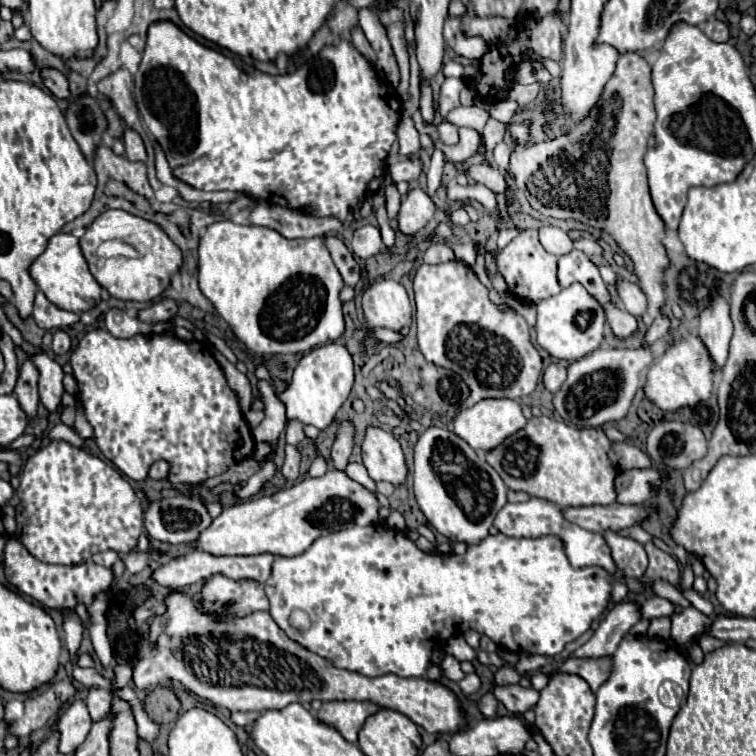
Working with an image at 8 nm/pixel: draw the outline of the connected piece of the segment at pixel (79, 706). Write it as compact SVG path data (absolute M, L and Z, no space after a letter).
M74 700L68 710L62 714L58 722L60 732L60 752L74 752L88 736L94 720L88 712L88 706L84 700Z

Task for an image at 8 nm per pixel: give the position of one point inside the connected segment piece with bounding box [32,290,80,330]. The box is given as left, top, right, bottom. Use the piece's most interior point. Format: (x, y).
(47, 316)

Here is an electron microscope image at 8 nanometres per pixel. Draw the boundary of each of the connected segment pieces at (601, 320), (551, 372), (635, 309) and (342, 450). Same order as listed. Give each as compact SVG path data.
M572 284L564 288L560 294L542 300L538 306L536 334L538 344L550 352L550 356L558 360L580 360L582 356L594 352L604 336L606 336L606 312L604 306L582 288L582 284Z
M550 364L546 370L544 370L544 386L552 392L552 394L556 394L560 388L562 388L562 384L566 382L566 366L564 364Z
M618 278L616 292L618 292L618 298L620 298L626 312L630 312L634 316L640 316L642 312L646 312L646 296L632 280Z
M344 422L344 424L340 424L334 446L330 450L330 464L336 470L346 470L348 458L352 454L352 446L354 446L354 428L352 428L352 424Z

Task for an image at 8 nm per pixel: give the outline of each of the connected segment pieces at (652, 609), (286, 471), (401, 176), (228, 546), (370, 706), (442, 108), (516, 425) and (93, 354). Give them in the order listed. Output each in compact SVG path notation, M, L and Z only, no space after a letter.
M652 596L640 604L640 618L644 618L644 620L670 616L672 612L674 612L674 604L664 598L658 598L658 596Z
M286 444L285 446L285 460L282 474L288 481L295 481L300 476L299 467L301 462L301 454L296 446Z
M404 160L404 162L390 164L390 178L392 178L394 184L412 182L412 180L416 180L420 176L420 172L422 172L422 162L420 160L416 160L416 162Z
M328 470L320 478L306 478L270 496L250 498L224 508L222 514L214 518L204 532L200 532L194 548L212 556L298 556L324 534L344 530L354 524L368 526L378 522L376 496L358 482L350 480L346 472Z
M322 702L318 718L334 726L348 742L356 742L364 720L380 710L374 702Z
M446 78L442 88L440 88L440 98L438 98L438 114L442 118L446 118L446 114L460 106L460 100L458 100L458 94L460 94L460 88L462 88L462 82L458 78Z
M480 400L472 408L466 408L456 416L452 424L452 432L458 438L466 440L476 452L488 454L494 448L498 448L508 436L518 432L524 424L526 424L526 418L522 416L520 404L516 400Z
M96 328L96 330L90 330L76 346L76 350L72 352L72 358L70 358L70 364L74 368L74 378L78 382L78 400L80 400L80 406L84 410L84 416L86 420L92 424L94 428L94 434L96 434L96 440L98 440L98 448L102 450L102 454L122 472L126 474L128 478L132 480L144 480L148 476L148 470L154 462L158 460L166 460L170 462L170 482L172 484L180 484L180 482L188 482L188 484L196 484L196 482L204 482L212 476L218 476L222 472L226 472L230 466L234 466L236 462L244 460L244 458L250 458L252 452L248 452L252 446L254 446L254 440L252 440L252 434L250 434L250 428L240 412L240 406L238 406L238 400L236 400L236 394L228 388L226 384L226 378L222 374L222 368L218 366L218 362L214 360L214 356L196 340L192 340L190 344L186 340L180 340L176 336L168 336L168 334L152 334L152 336L144 336L144 334L138 334L138 336L132 336L128 340L118 340L114 336L110 336L110 332L106 332L104 328Z

